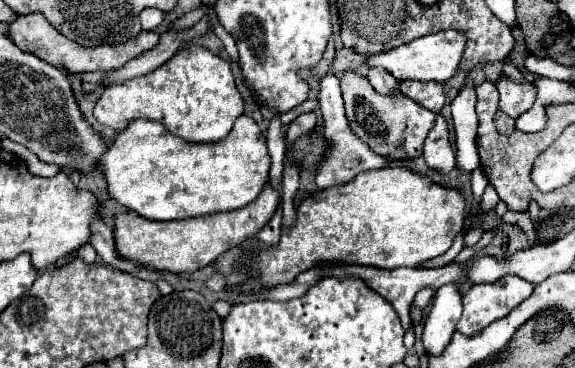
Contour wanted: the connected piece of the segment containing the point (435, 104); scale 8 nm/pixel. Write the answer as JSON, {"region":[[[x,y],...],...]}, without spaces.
{"region":[[[405,80],[401,82],[401,94],[417,102],[419,106],[427,110],[439,112],[445,104],[445,92],[443,86],[437,82],[417,82],[417,80]]]}

